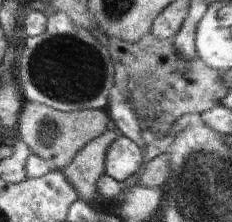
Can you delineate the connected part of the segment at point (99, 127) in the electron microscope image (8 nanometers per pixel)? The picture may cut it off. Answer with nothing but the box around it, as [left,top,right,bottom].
[17,101,113,171]

